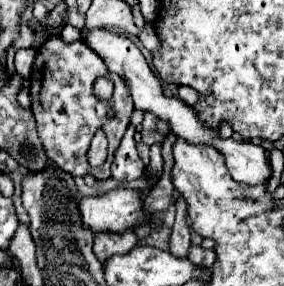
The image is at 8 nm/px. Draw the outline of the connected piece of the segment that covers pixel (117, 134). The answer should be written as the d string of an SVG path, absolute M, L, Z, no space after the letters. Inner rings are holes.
M51 36L37 52L33 74L31 74L31 98L33 98L33 114L37 120L39 138L47 152L47 158L65 170L71 176L95 176L97 180L111 178L111 162L113 154L121 144L121 138L129 126L129 118L133 114L131 94L117 74L109 74L103 66L101 58L89 50L81 40L73 44L65 44L59 36ZM99 76L109 76L117 88L117 98L99 100L93 92L93 84ZM115 110L115 118L109 118L107 112ZM97 130L103 130L109 140L109 156L103 166L91 168L87 162L89 142Z

